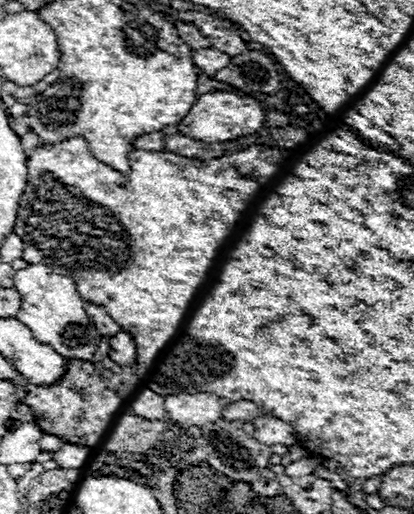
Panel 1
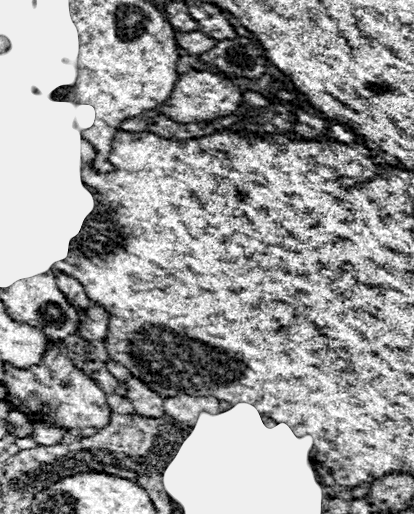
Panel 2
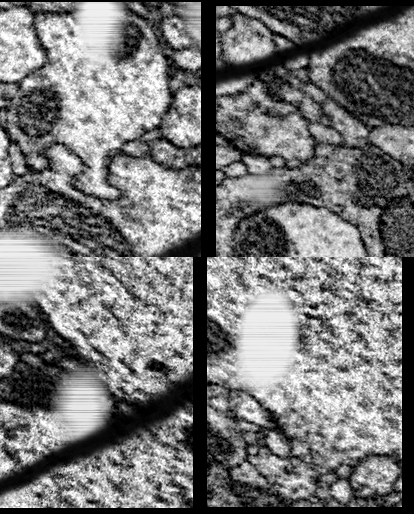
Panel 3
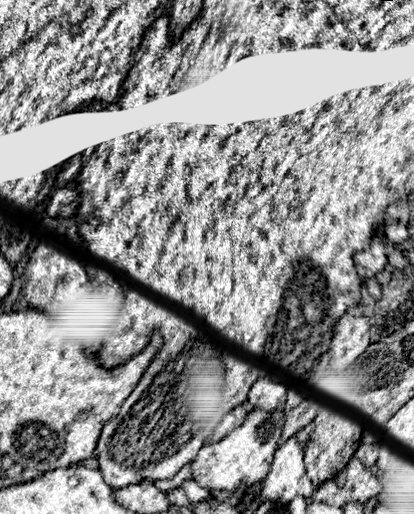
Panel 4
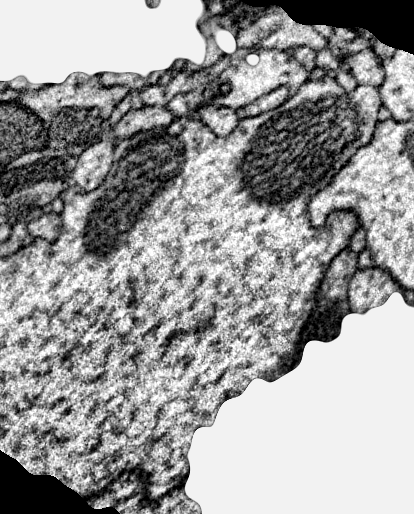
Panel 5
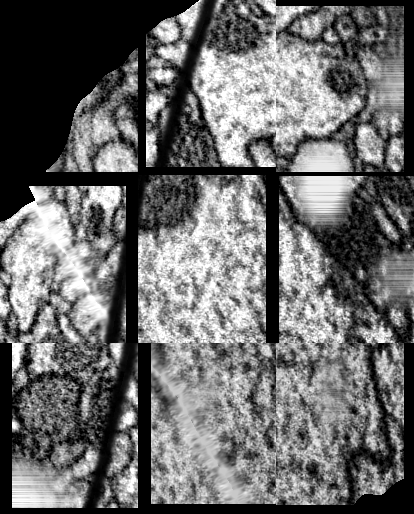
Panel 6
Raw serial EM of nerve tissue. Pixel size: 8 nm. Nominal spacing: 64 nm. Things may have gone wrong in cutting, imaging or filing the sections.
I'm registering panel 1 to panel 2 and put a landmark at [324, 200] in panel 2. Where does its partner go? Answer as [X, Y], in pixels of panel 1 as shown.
[309, 188]

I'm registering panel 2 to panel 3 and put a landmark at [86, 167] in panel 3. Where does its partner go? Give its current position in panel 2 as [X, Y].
[91, 149]

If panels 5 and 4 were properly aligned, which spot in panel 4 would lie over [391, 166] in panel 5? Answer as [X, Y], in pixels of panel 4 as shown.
[76, 419]

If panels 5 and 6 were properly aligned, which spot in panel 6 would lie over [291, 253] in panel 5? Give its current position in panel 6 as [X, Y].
[240, 214]

